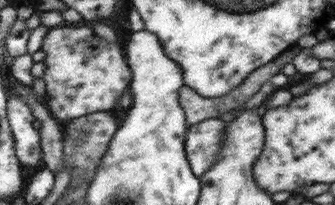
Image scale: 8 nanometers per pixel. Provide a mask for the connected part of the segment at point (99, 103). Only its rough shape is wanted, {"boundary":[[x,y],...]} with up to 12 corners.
{"boundary":[[90,24],[51,28],[44,103],[61,124],[129,89],[124,49]]}

